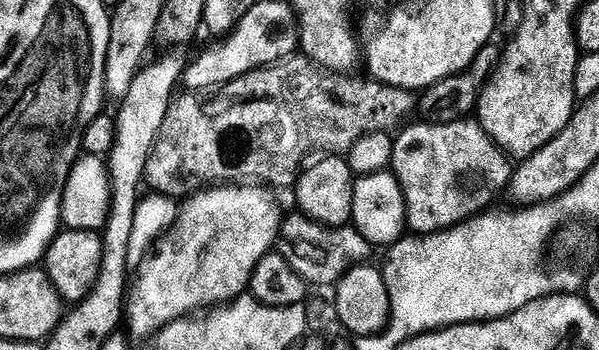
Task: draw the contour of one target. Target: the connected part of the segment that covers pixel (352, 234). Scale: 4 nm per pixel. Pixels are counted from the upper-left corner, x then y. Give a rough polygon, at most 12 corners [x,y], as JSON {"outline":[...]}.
{"outline":[[300,212],[281,234],[304,280],[336,285],[374,246],[353,226],[328,229]]}

